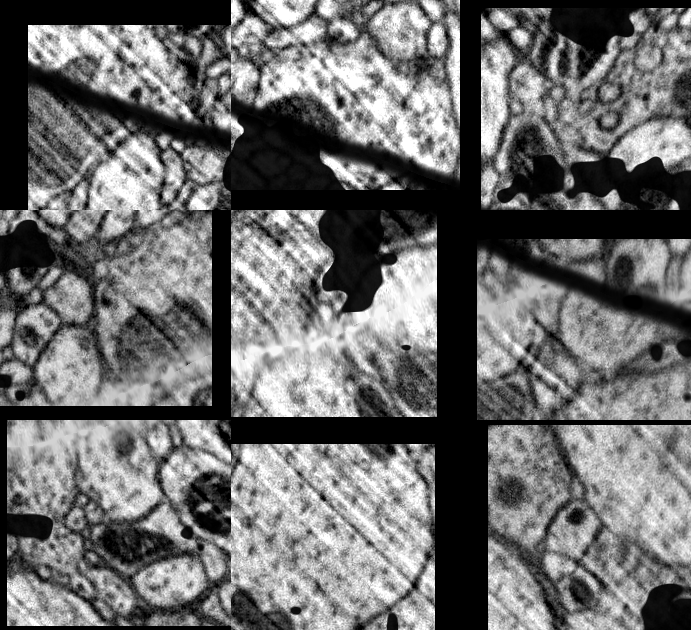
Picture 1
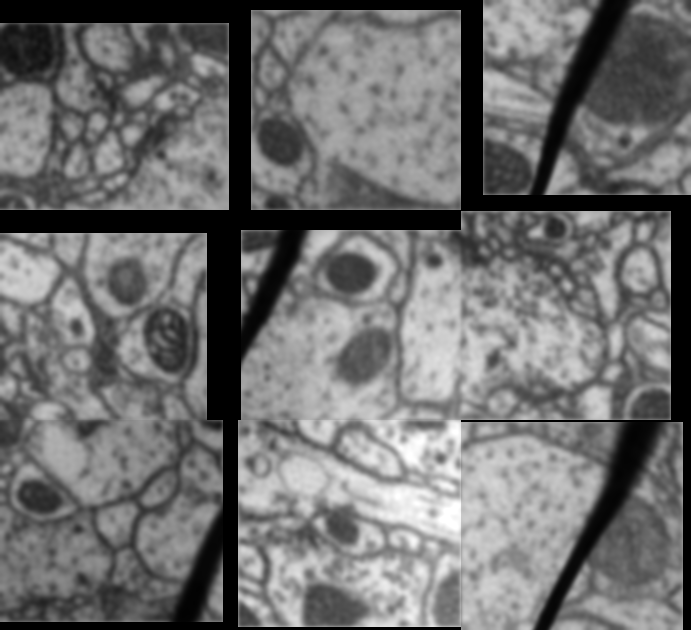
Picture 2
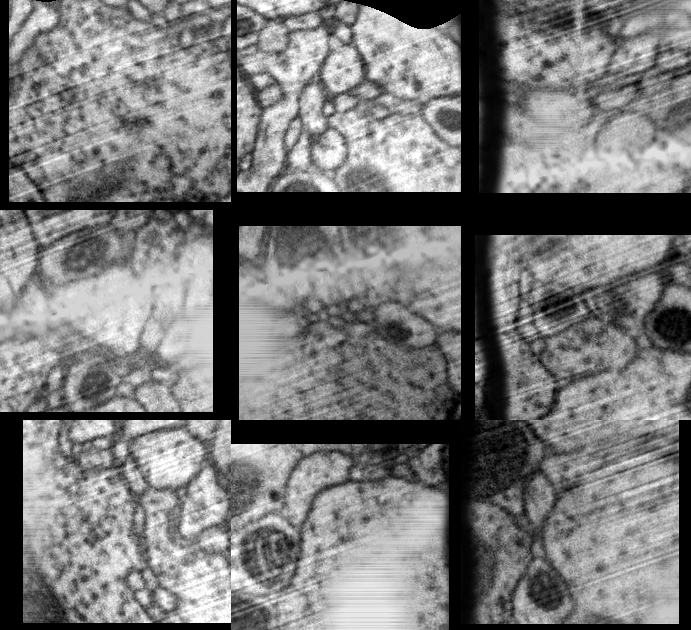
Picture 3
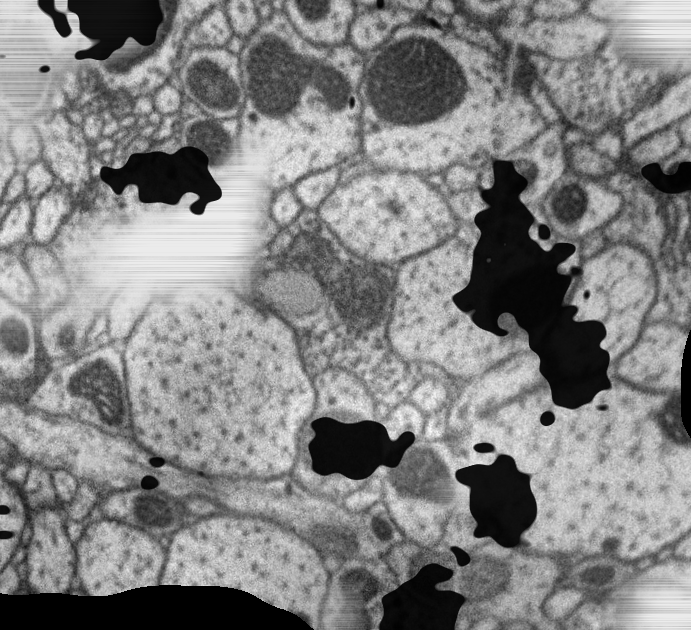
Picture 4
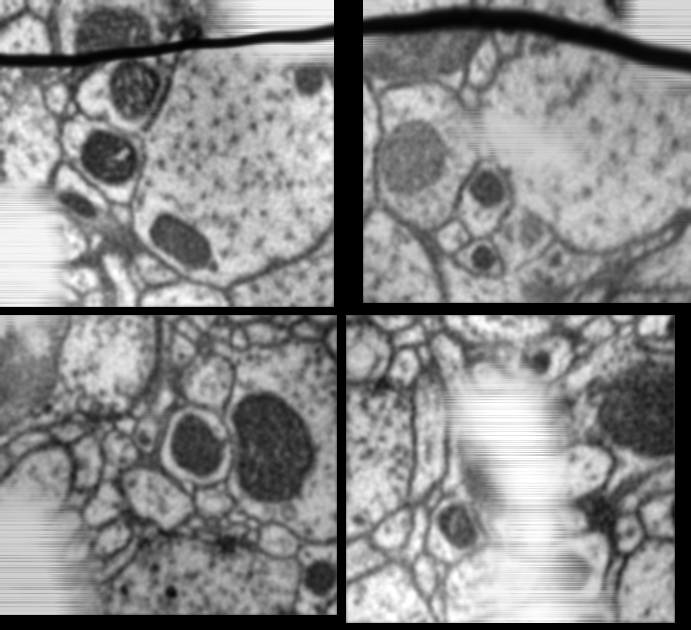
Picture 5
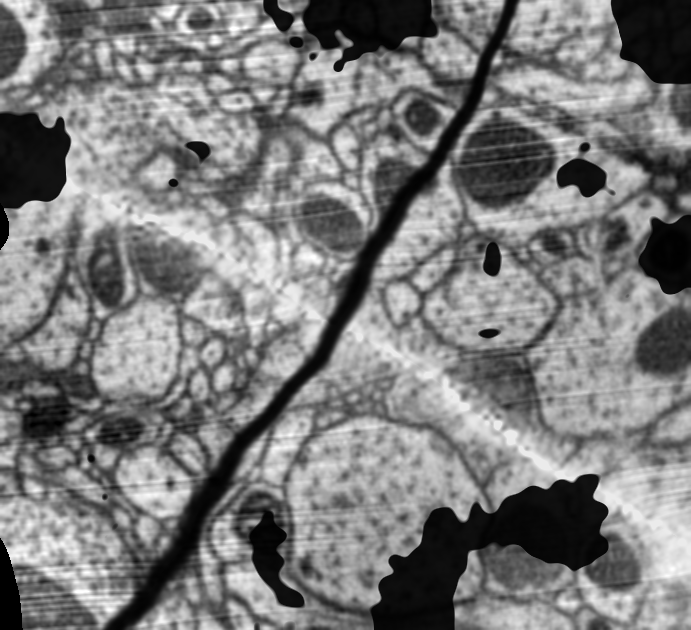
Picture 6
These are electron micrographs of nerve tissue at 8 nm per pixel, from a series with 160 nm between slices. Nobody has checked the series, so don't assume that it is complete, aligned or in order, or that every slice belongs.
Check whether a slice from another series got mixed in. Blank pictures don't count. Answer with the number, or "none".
none

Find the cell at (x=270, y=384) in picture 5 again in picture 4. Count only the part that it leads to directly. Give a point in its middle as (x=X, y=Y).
(x=301, y=114)

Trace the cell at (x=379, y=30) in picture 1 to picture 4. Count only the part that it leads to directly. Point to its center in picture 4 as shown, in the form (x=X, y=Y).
(x=321, y=7)

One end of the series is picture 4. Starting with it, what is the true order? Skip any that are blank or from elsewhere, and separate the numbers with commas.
4, 6, 2, 3, 5, 1

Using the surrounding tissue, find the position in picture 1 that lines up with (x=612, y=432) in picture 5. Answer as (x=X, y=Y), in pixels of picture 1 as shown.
(x=669, y=121)

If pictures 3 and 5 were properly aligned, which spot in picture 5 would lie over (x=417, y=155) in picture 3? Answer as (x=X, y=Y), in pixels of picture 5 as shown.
(x=311, y=395)

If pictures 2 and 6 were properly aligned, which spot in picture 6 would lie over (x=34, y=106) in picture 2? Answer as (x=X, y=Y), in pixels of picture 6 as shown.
(x=164, y=315)

